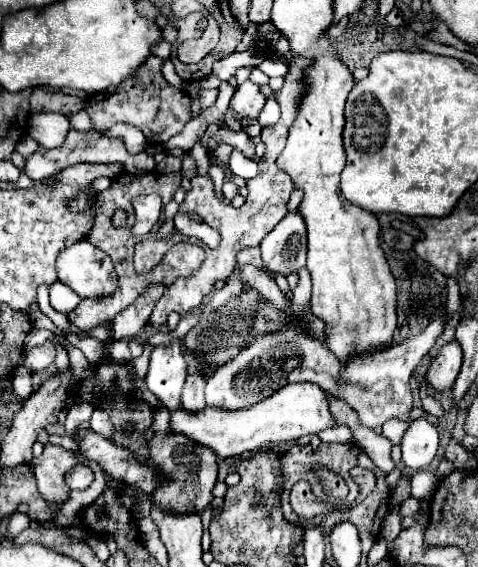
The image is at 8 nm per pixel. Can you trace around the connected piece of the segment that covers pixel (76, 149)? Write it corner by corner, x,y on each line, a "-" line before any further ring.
71,129
67,133
67,139
63,141
63,147
53,147
53,149
47,149
47,147
39,147
33,155
29,155
25,159
25,175
29,175
31,179
35,181
41,181
41,179
47,179
51,177
53,173
59,173
61,169
67,169
71,165
77,165
77,163
123,163
127,167
127,171
131,173
141,173
141,163
137,161
135,155
127,153
125,149
125,143
121,139
113,139
113,137
105,137
101,133
95,133
95,131
75,131

